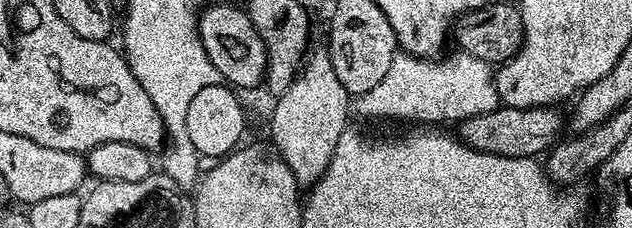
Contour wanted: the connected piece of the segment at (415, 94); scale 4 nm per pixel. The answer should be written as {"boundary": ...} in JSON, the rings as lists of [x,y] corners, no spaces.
{"boundary":[[[461,50],[437,58],[395,53],[383,81],[358,96],[354,110],[368,118],[406,118],[422,122],[461,122],[476,114],[491,113],[501,105],[493,67]]]}

